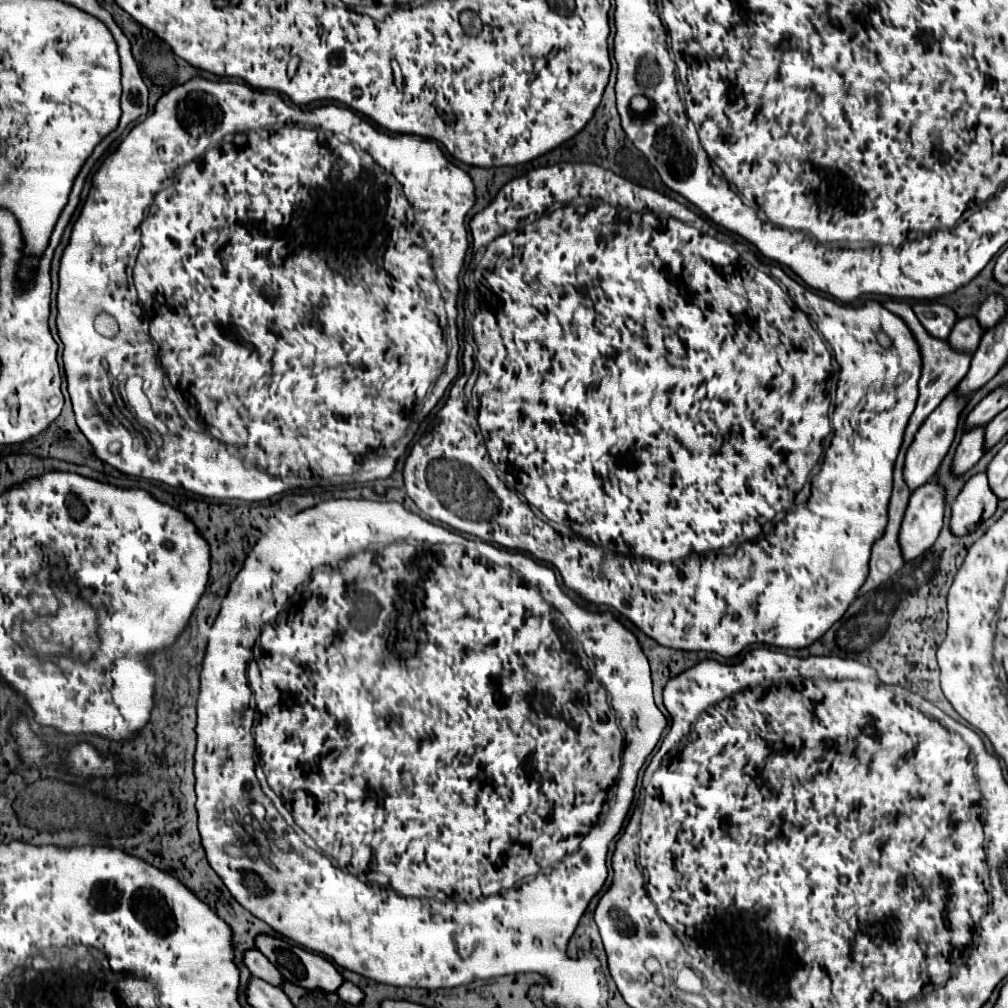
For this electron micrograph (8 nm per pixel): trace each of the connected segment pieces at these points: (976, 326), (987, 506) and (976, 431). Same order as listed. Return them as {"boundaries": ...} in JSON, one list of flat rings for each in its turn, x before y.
{"boundaries":[[[972,314,972,316,966,316,966,318,960,318,954,328,952,328,952,334,948,336,948,342,956,348,956,350,966,350,966,352,974,352,980,338,984,334,984,328,980,326,978,318]],[[974,474,952,504,950,528,954,530,954,534,966,534,974,530,982,520,988,520,996,512,996,504,998,498,990,488,988,474]],[[976,426,962,436,962,442,960,442,960,446,956,450,956,456,954,456,954,472,956,474,968,472,982,458,984,436,986,436,984,426]]]}

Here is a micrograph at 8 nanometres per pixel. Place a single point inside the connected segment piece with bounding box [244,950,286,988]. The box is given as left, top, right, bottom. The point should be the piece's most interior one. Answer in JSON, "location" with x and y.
{"location":[258,963]}

